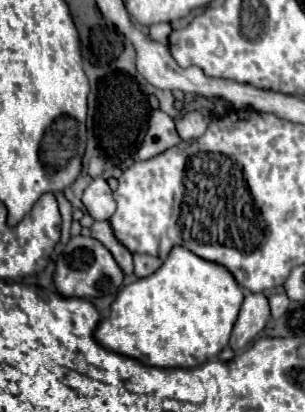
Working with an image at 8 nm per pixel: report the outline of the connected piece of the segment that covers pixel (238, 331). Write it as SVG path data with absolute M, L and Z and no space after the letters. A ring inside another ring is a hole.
M248 293L238 321L234 325L232 337L230 337L230 347L240 353L268 323L270 313L268 313L268 299L264 293Z

